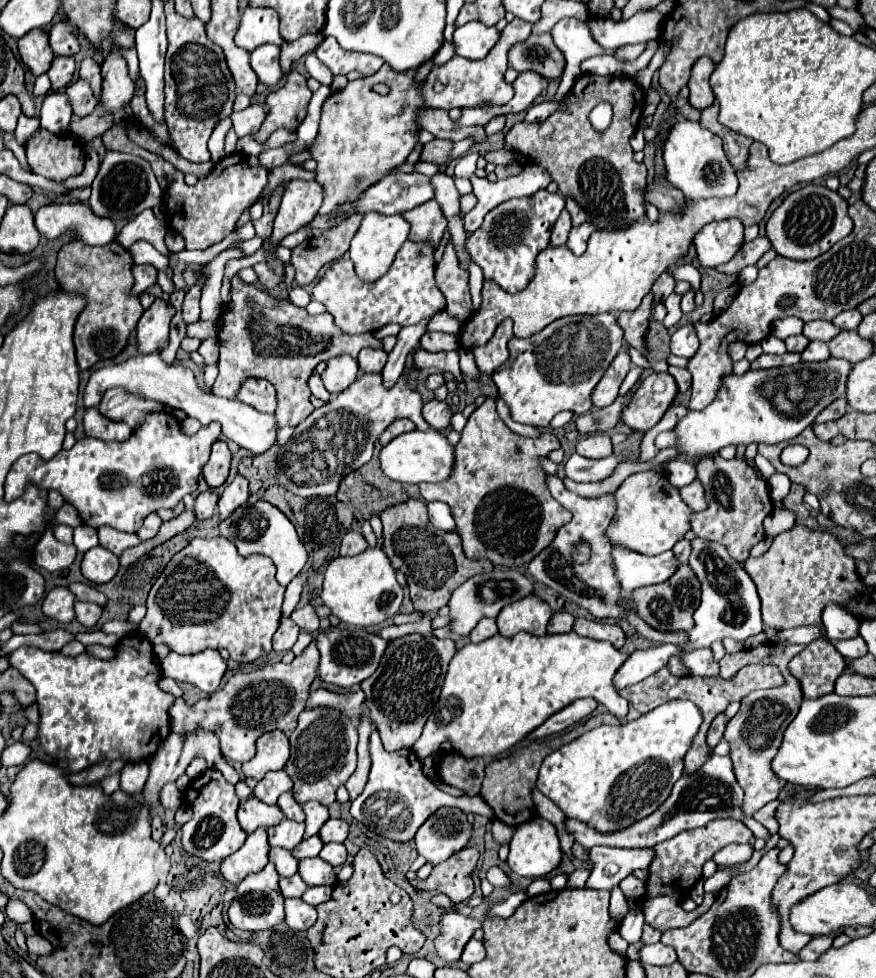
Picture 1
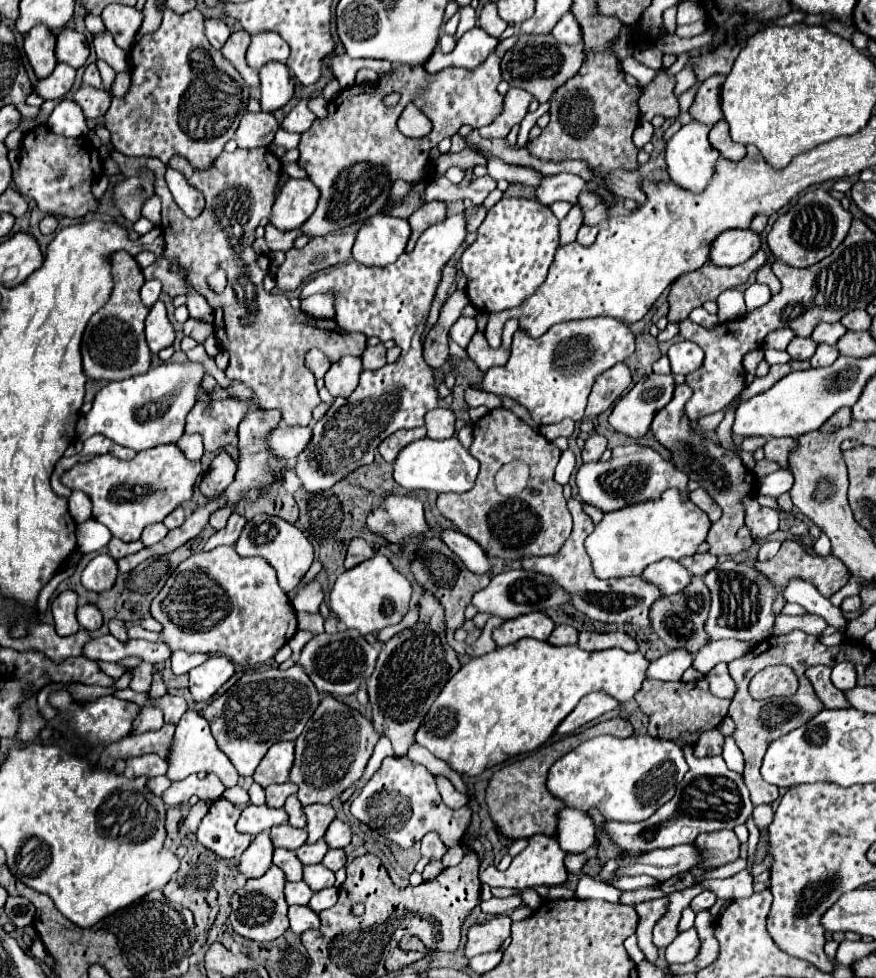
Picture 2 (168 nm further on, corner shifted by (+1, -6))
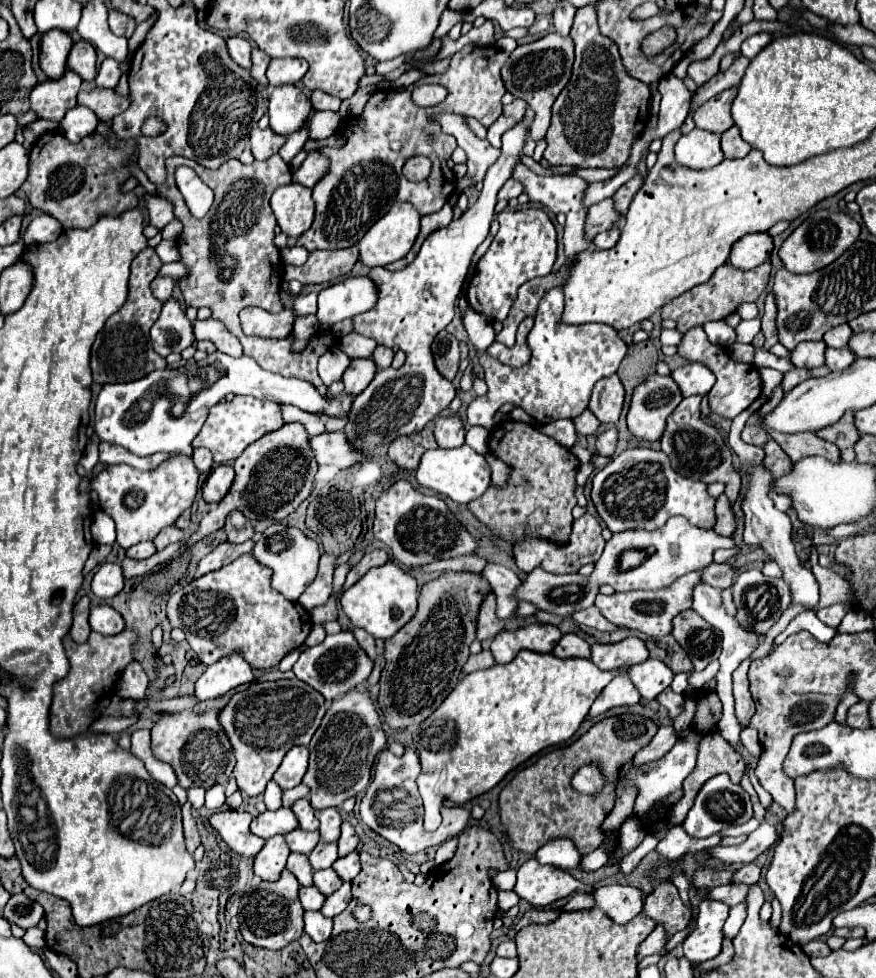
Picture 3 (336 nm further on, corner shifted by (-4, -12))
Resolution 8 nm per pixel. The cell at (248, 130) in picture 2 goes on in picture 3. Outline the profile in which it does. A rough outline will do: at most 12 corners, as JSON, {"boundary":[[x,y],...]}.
{"boundary":[[272,128],[250,130],[256,160],[276,154],[286,136]]}

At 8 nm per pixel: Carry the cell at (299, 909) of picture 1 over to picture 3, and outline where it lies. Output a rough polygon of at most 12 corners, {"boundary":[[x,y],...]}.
{"boundary":[[304,912],[304,934],[324,942],[332,920],[320,912]]}

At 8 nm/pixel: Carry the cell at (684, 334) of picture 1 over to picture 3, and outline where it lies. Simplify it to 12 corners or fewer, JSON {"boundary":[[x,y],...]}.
{"boundary":[[686,362],[670,376],[684,396],[708,394],[714,372],[700,362]]}

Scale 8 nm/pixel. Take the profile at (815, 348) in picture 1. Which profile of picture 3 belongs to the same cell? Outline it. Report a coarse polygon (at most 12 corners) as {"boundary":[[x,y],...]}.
{"boundary":[[826,348],[826,366],[844,370],[854,362],[848,348]]}

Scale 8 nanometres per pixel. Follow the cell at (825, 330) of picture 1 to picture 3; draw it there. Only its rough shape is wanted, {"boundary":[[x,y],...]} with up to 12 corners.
{"boundary":[[848,324],[824,334],[826,346],[844,348],[852,336]]}

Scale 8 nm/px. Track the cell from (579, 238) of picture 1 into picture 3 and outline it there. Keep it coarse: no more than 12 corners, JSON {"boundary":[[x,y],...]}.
{"boundary":[[620,228],[600,232],[592,240],[594,248],[608,250],[618,242]]}

